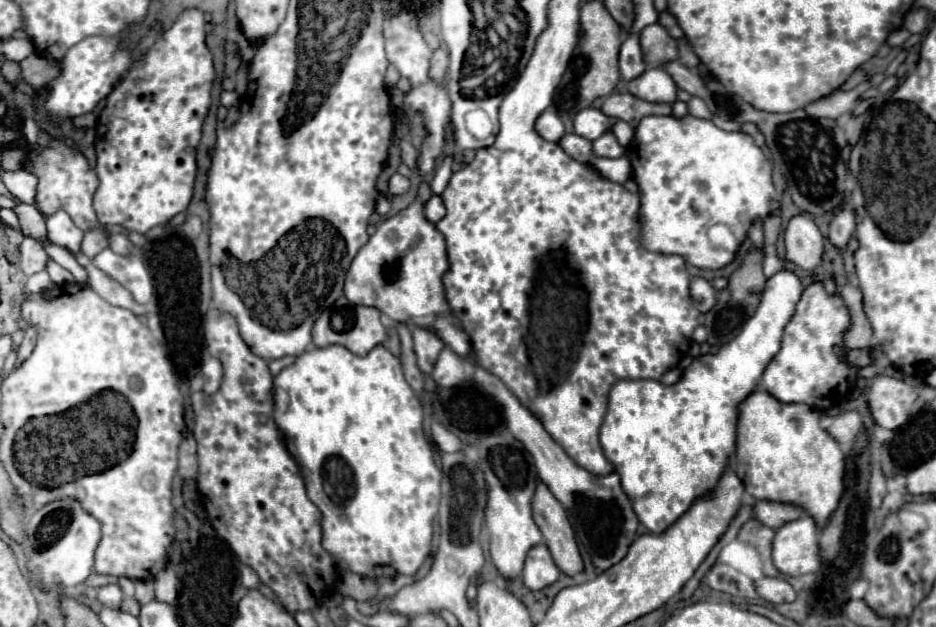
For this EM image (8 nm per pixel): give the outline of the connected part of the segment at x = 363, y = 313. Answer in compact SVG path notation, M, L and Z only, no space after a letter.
M345 296L337 298L337 302L331 308L321 312L317 322L313 324L311 334L313 334L313 344L317 348L325 348L325 346L331 346L331 344L341 344L357 356L365 356L371 348L375 348L377 344L383 344L387 340L385 326L379 320L379 310L373 310L369 306L353 306L351 302L347 302Z

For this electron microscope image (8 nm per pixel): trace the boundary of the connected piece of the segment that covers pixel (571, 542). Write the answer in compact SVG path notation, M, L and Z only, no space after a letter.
M541 480L537 482L537 490L533 496L533 520L537 522L559 570L565 574L581 572L583 560L579 556L579 548L567 514L561 502L557 502L553 494L549 494L549 488Z

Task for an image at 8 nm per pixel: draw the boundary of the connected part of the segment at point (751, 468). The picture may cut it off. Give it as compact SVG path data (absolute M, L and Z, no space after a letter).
M763 390L749 394L749 398L739 406L735 472L755 500L801 506L801 510L805 510L821 530L825 528L825 522L829 522L829 514L833 514L841 494L845 492L845 454L841 452L839 444L819 426L819 420L821 414L805 404L783 404Z

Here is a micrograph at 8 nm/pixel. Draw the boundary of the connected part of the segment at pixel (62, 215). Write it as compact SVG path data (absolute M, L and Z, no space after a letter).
M59 210L51 216L47 216L45 220L47 220L47 230L49 230L49 240L53 244L59 244L59 246L67 248L73 254L81 252L83 232L73 224L73 220L69 218L67 212Z

